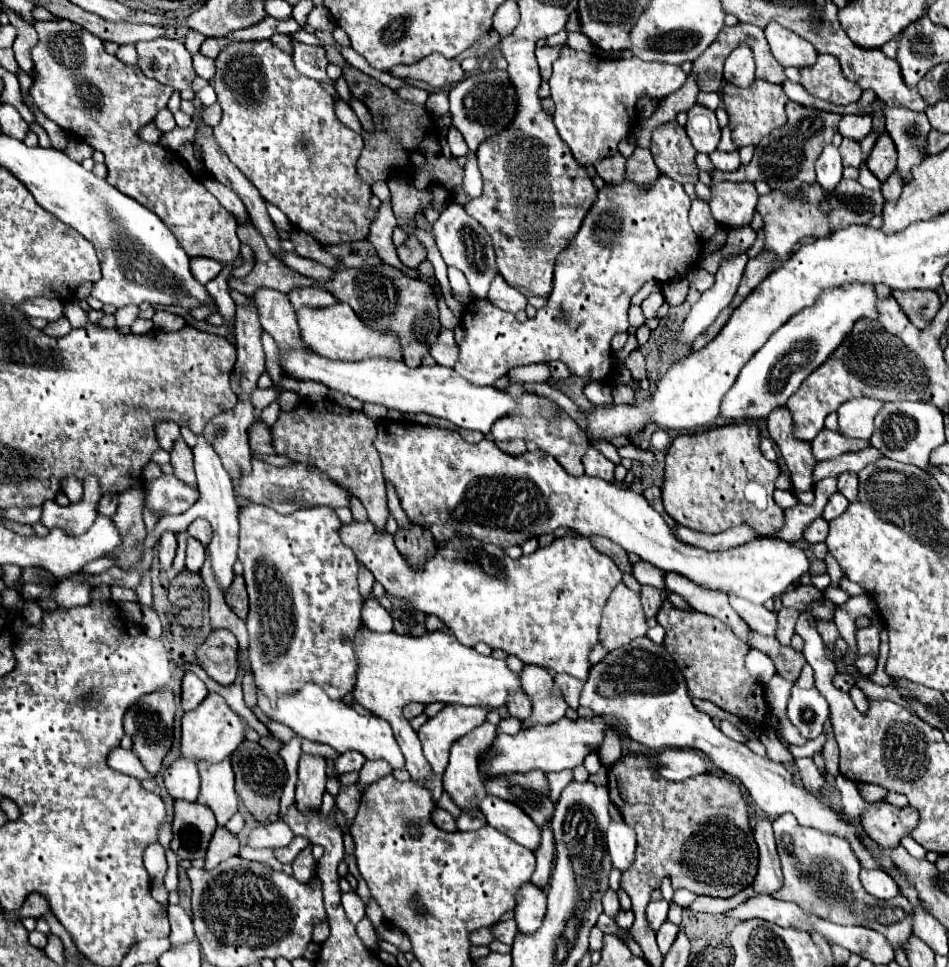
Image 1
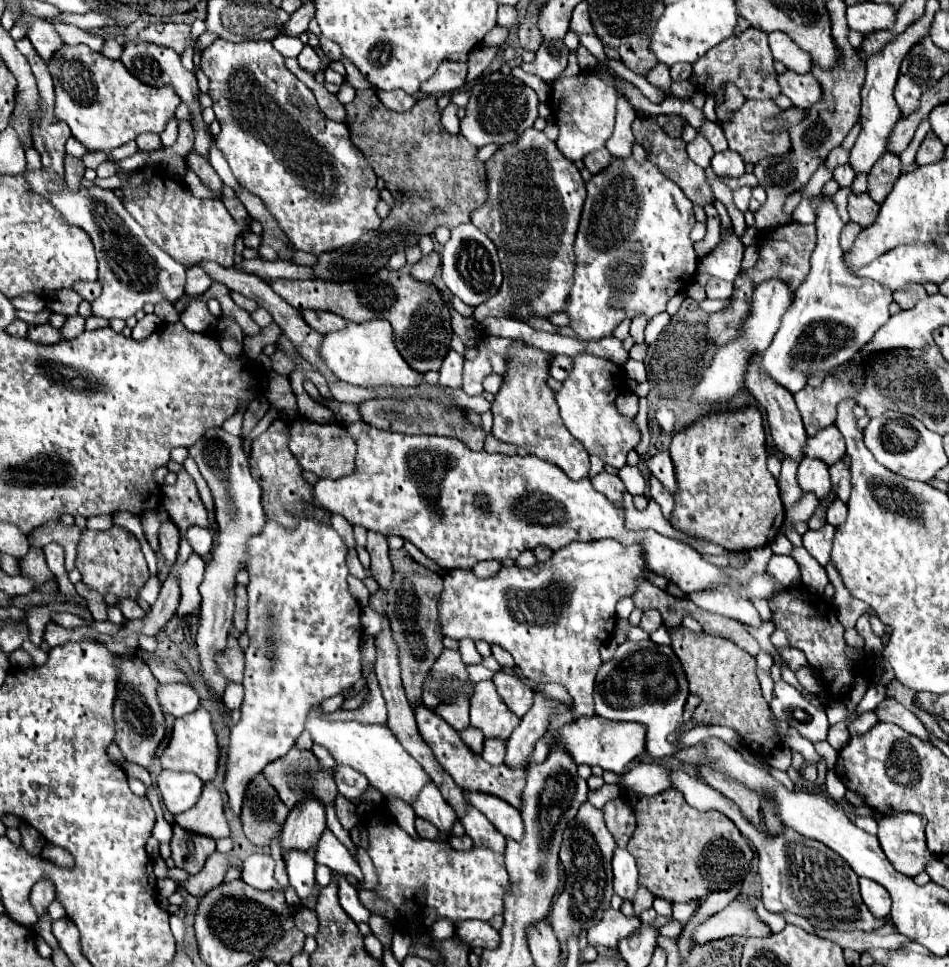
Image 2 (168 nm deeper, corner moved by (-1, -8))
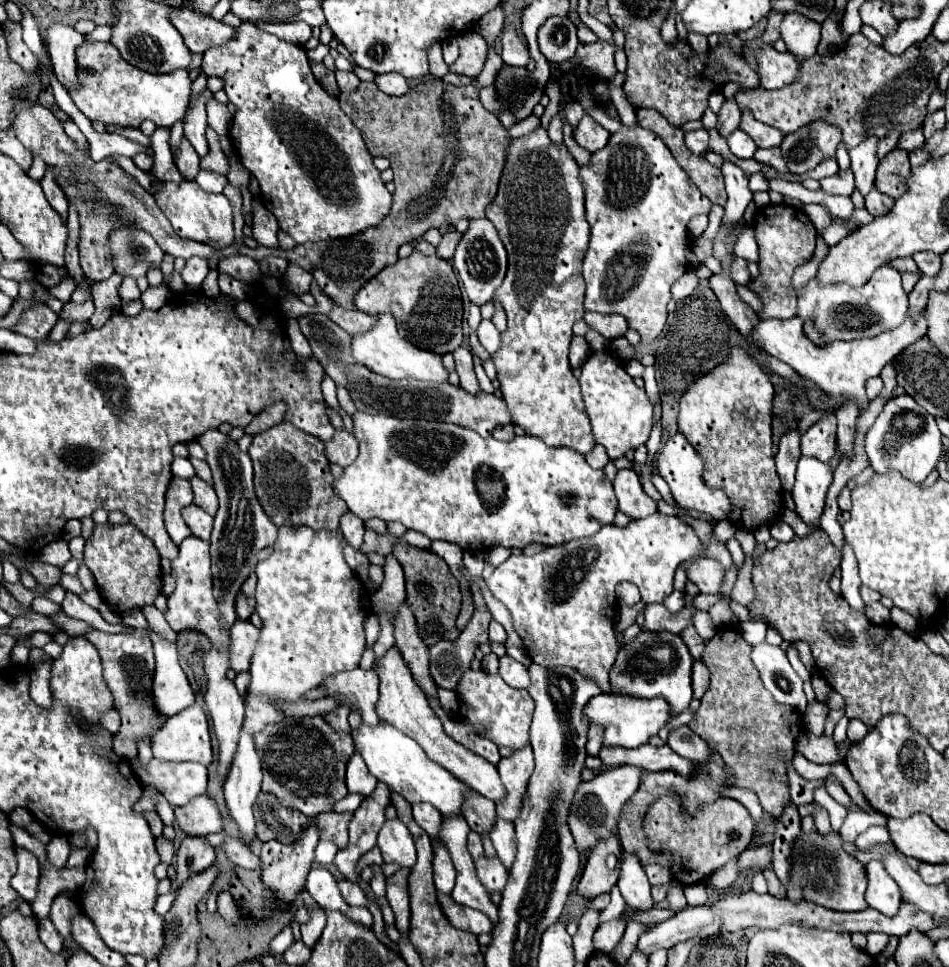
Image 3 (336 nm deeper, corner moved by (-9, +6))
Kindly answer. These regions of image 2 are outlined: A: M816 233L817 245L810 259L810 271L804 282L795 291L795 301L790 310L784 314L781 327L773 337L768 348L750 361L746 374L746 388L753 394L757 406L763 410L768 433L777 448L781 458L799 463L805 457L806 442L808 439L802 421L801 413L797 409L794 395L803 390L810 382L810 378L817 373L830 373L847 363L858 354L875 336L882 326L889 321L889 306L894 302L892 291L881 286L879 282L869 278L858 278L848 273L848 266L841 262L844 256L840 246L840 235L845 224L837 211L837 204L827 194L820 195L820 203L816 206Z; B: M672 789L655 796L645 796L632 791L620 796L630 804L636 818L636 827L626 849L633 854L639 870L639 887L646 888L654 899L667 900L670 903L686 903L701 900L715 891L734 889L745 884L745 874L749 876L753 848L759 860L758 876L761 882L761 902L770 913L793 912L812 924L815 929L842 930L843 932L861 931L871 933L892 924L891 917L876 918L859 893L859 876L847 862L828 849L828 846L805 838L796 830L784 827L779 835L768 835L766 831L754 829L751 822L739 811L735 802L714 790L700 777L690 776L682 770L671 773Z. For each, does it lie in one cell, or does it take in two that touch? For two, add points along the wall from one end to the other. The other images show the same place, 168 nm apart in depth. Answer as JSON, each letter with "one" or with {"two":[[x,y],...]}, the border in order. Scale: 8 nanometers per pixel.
{"A":{"two":[[760,356],[759,370],[765,376],[770,377],[777,384],[782,385],[794,394]]},"B":{"two":[[672,789],[677,789],[690,805],[700,811],[716,809],[726,815],[753,847]]}}

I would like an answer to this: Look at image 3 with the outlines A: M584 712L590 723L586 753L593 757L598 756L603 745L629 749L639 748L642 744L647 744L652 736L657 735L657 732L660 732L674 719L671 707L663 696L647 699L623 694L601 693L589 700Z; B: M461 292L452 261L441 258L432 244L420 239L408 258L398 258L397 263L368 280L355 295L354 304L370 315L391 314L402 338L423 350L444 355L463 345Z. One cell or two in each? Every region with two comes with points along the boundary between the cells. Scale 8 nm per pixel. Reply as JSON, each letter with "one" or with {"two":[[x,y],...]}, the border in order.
{"A":{"two":[[590,724],[596,722],[603,727],[603,744]]},"B":"one"}

